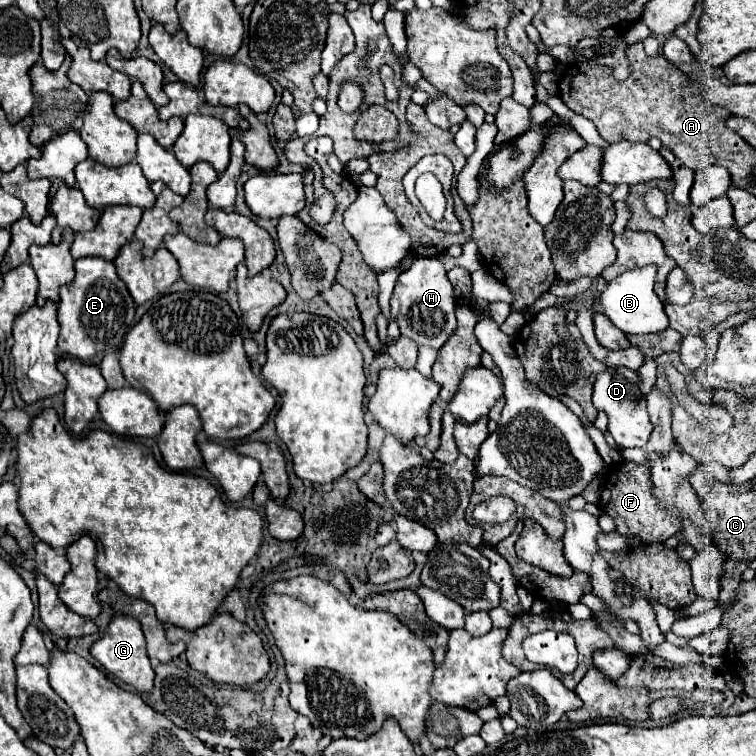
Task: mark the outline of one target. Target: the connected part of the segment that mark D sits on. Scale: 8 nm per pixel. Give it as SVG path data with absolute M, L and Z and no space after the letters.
M609 367L595 381L593 405L599 411L607 413L609 433L621 449L645 447L649 441L649 435L653 431L653 425L651 425L651 421L647 417L647 409L645 409L645 397L641 395L637 383L639 383L637 371L631 371L627 367Z

